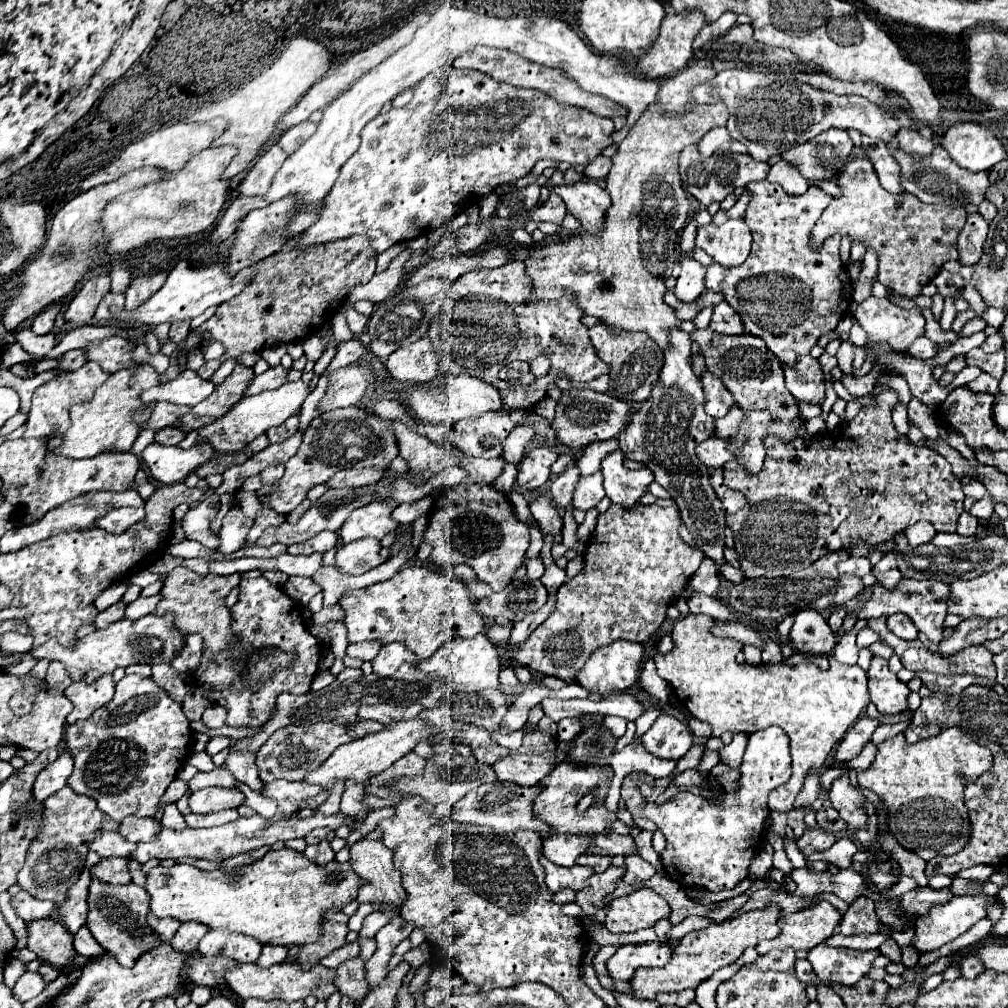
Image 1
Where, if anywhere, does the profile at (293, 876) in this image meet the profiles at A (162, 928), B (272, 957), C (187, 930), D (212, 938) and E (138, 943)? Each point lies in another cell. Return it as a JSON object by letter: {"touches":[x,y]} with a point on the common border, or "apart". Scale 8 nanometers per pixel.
{"A":{"touches":[165,916]},"B":{"touches":[276,944]},"C":{"touches":[197,922]},"D":{"touches":[238,932]},"E":{"touches":[149,898]}}

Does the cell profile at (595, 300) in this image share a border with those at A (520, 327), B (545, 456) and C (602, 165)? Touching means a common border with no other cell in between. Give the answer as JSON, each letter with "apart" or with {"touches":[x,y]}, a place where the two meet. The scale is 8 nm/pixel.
{"A":{"touches":[545,299]},"B":"apart","C":{"touches":[609,170]}}

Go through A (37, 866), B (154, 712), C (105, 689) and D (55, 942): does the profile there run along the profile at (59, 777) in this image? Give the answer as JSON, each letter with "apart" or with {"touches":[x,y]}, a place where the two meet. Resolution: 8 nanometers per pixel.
{"A":{"touches":[53,793]},"B":{"touches":[73,763]},"C":"apart","D":"apart"}

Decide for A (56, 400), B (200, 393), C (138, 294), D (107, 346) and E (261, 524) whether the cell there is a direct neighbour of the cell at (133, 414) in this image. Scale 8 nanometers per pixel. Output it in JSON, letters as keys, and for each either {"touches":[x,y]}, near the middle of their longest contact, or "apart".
{"A":{"touches":[83,402]},"B":{"touches":[145,391]},"C":"apart","D":{"touches":[123,368]},"E":"apart"}

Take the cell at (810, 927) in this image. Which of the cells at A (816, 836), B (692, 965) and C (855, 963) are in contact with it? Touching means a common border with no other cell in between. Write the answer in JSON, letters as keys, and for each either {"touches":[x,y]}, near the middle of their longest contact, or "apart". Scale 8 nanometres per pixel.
{"A":"apart","B":{"touches":[776,936]},"C":{"touches":[817,945]}}

